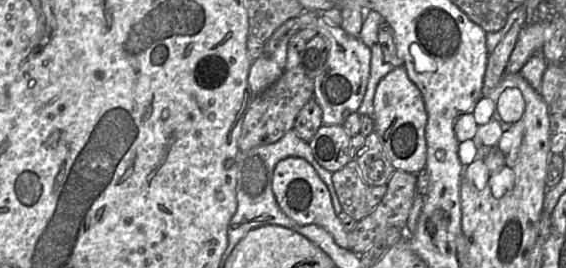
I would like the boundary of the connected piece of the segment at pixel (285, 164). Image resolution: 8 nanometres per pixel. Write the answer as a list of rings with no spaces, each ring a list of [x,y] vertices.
[[[287,157],[279,161],[273,171],[272,191],[278,206],[286,216],[300,225],[315,224],[324,228],[338,246],[349,249],[348,232],[334,211],[329,190],[305,159]]]

